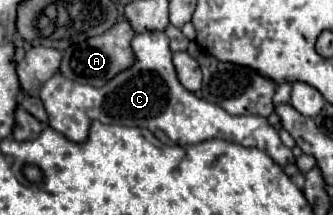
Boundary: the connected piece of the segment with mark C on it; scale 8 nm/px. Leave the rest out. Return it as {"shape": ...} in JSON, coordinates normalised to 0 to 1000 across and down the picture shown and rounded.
{"shape":[[[489,144],[411,153],[393,181],[393,228],[405,247],[405,293],[369,340],[351,340],[309,405],[243,395],[231,377],[195,367],[183,340],[165,340],[117,414],[117,451],[147,535],[147,581],[165,609],[189,619],[201,647],[243,665],[261,647],[273,563],[291,553],[303,572],[333,572],[363,591],[429,591],[459,609],[471,637],[495,619],[508,656],[532,674],[586,674],[622,647],[670,647],[670,656],[718,665],[730,684],[772,684],[796,702],[844,777],[886,758],[874,693],[844,665],[838,619],[826,609],[826,591],[808,581],[796,544],[688,535],[670,498],[610,470],[592,442],[568,433],[526,349],[508,191]]]}

